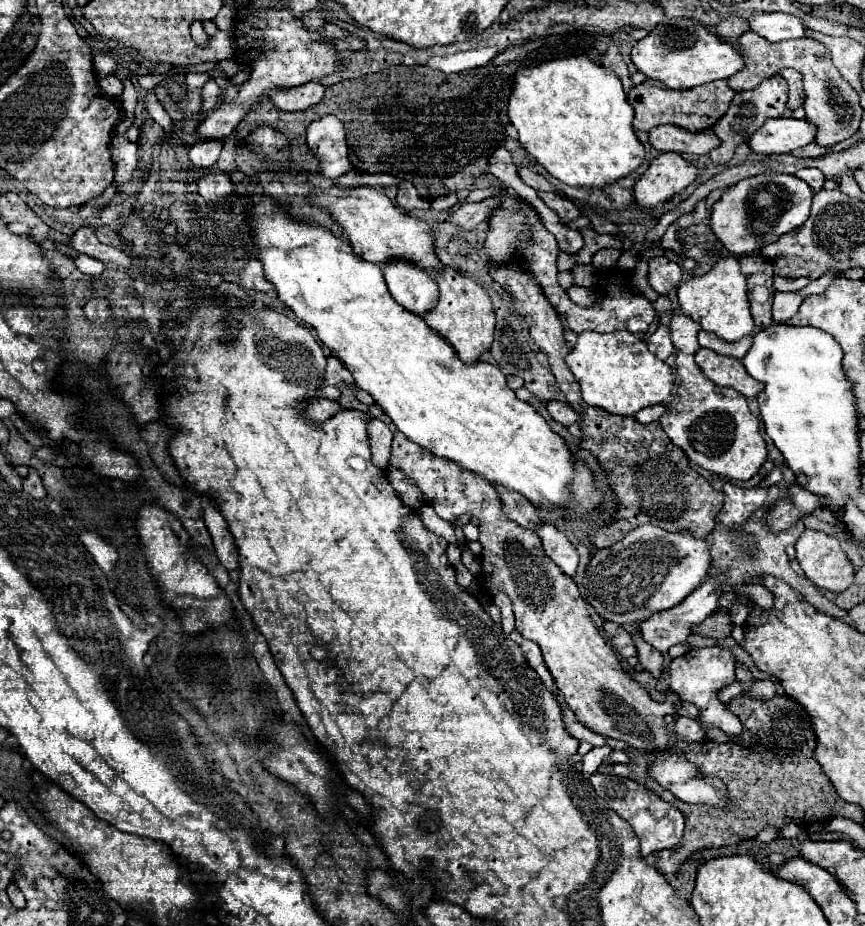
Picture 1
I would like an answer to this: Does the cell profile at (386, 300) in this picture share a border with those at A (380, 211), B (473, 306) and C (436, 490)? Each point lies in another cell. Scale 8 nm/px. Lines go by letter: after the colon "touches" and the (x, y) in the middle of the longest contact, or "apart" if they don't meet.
A: touches (360, 256)
B: touches (449, 344)
C: touches (429, 450)

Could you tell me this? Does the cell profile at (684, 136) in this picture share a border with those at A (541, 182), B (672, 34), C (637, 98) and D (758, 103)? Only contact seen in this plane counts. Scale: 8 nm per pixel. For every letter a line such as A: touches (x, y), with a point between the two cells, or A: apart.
A: apart
B: apart
C: touches (679, 126)
D: touches (718, 137)

